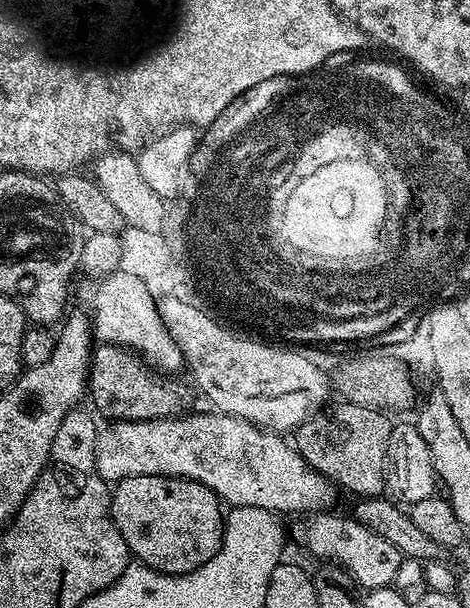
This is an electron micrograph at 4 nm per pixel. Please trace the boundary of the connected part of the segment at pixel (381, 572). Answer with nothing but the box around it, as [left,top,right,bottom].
[305,511,403,590]

